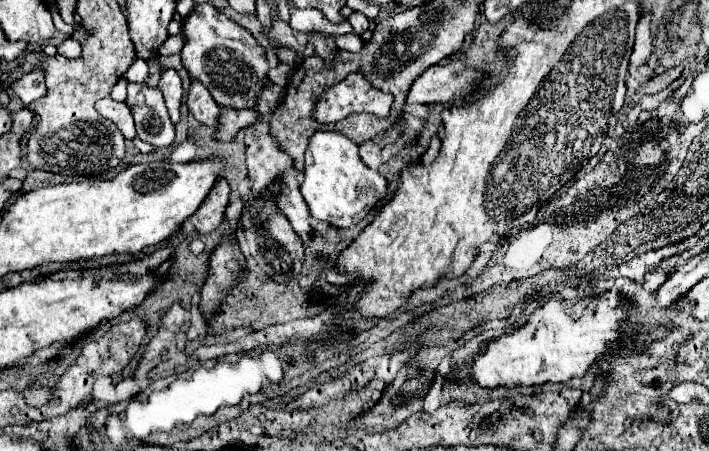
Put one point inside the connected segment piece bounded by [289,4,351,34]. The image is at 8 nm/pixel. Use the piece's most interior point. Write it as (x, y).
(309, 20)

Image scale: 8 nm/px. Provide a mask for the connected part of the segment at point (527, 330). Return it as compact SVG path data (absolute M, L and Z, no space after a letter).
M607 292L593 302L585 298L575 300L557 300L552 298L545 300L541 308L537 308L531 314L531 320L515 330L513 334L507 334L499 340L489 342L475 358L475 364L471 368L471 378L483 386L483 388L495 388L495 386L531 386L531 384L543 384L543 382L567 382L575 376L583 376L583 372L591 366L591 362L605 352L607 346L617 344L617 330L619 322L631 314L631 306L625 306L625 300L621 300L615 292Z

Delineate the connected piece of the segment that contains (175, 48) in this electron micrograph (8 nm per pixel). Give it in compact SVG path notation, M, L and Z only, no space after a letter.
M179 34L179 36L169 36L169 38L165 40L165 44L159 48L159 56L179 54L179 52L181 52L181 48L183 48L183 44L185 44L185 40L183 40L183 36L181 36L181 34Z

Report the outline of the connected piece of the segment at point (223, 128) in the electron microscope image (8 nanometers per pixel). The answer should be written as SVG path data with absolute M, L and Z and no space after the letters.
M229 108L221 110L221 120L219 120L219 130L217 130L217 138L219 140L231 140L241 128L251 126L259 120L257 110L249 108L249 110L241 110L241 112L233 112Z

